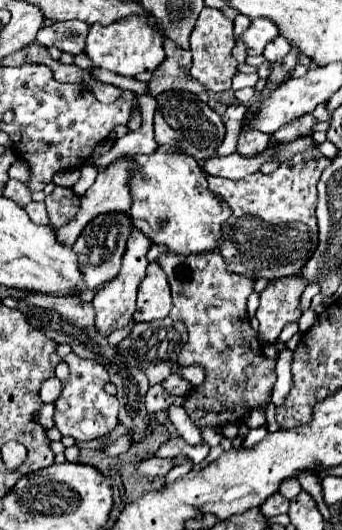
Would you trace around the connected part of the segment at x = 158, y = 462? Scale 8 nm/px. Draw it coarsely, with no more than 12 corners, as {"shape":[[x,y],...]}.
{"shape":[[150,458],[138,464],[146,476],[166,476],[174,458]]}

